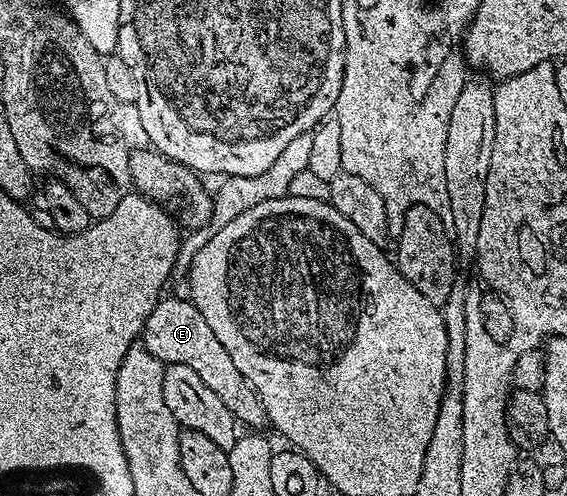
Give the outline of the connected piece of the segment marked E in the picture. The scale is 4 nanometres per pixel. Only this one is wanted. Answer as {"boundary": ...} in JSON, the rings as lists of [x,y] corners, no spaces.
{"boundary":[[[159,298],[152,313],[148,313],[148,321],[144,321],[142,326],[141,346],[146,347],[148,353],[152,353],[152,357],[164,365],[188,365],[188,369],[193,369],[200,381],[204,381],[204,385],[208,385],[208,389],[212,389],[212,393],[216,393],[216,397],[228,405],[239,424],[247,423],[250,426],[247,428],[250,429],[265,428],[268,423],[266,411],[254,392],[254,386],[247,381],[244,373],[240,373],[240,369],[236,369],[236,364],[232,362],[232,357],[228,357],[224,345],[220,345],[220,340],[216,338],[216,333],[212,333],[208,321],[204,321],[204,313],[200,313],[200,309],[196,309],[189,298],[166,298]]]}

